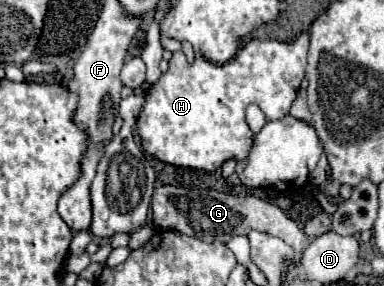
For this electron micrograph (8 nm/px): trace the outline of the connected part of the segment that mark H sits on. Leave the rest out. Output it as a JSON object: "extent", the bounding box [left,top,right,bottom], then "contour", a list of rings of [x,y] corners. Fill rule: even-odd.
{"extent":[136,33,306,173],"contour":[[[306,33],[292,43],[250,39],[240,47],[236,57],[224,65],[210,63],[200,55],[188,65],[184,53],[176,51],[170,59],[170,69],[158,79],[136,119],[142,149],[164,163],[204,169],[208,173],[220,169],[228,159],[242,161],[252,147],[246,107],[252,103],[258,105],[264,111],[266,121],[288,115],[300,81],[304,79],[306,53]]]}

